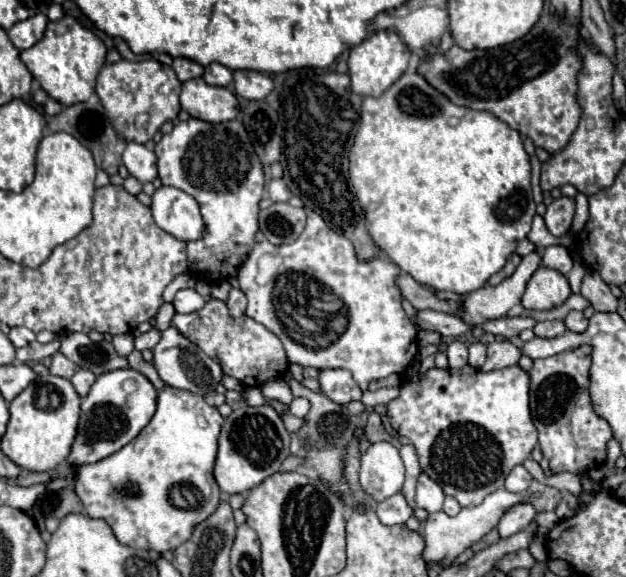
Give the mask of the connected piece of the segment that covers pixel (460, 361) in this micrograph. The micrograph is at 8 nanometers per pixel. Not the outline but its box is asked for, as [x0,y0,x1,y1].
[447,340,467,368]

